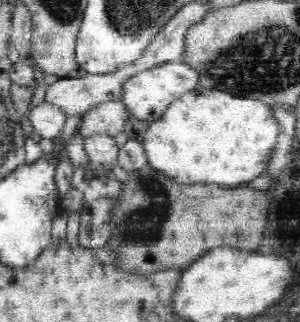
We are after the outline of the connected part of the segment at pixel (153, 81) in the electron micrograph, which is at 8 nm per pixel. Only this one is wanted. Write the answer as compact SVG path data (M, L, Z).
M183 60L166 62L136 73L129 81L123 82L123 92L120 93L121 102L129 114L136 117L138 121L152 122L163 116L163 112L169 108L171 102L175 102L185 92L197 89L197 86L200 88L199 72L196 72Z

